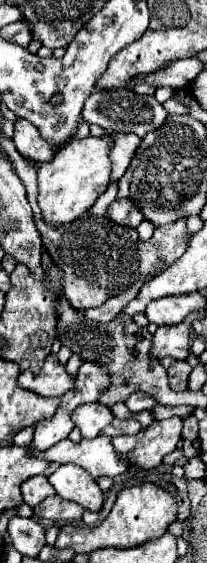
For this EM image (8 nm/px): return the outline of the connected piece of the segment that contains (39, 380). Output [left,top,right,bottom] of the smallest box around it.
[19,355,75,397]

